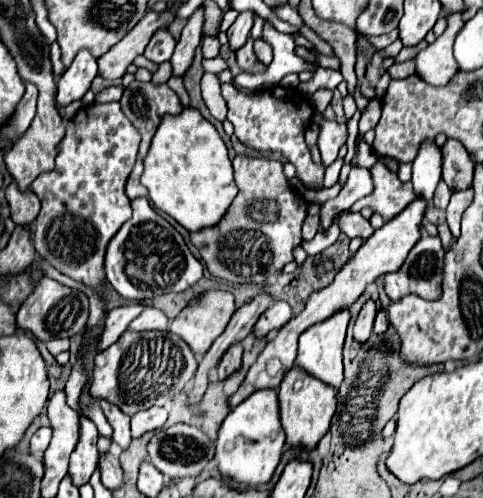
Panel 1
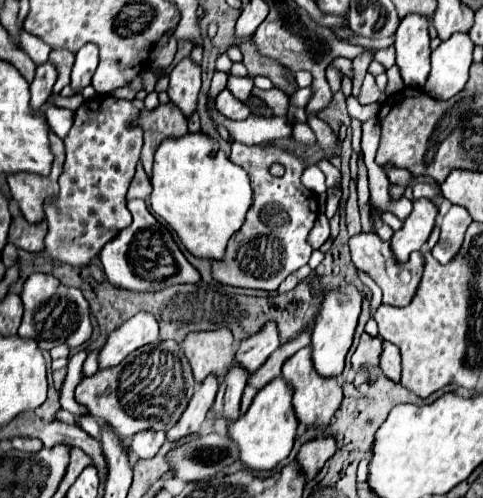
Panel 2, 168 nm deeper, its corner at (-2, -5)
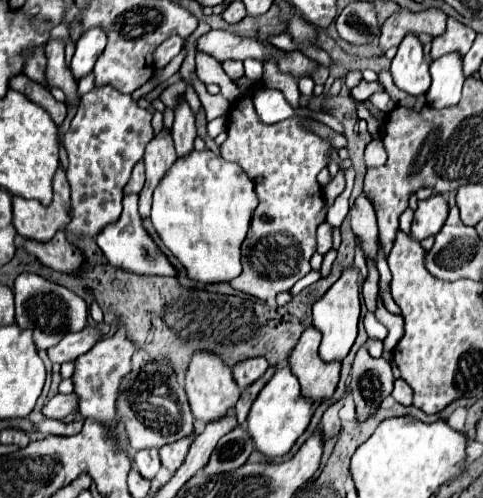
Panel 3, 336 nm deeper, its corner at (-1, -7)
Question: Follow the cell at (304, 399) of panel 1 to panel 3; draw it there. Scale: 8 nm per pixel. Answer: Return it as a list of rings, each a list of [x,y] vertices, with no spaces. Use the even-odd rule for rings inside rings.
[[[313,325],[307,327],[289,357],[291,371],[299,379],[303,395],[315,401],[329,399],[333,395],[341,371],[341,361],[325,363],[323,359],[319,359],[319,339],[321,333]]]

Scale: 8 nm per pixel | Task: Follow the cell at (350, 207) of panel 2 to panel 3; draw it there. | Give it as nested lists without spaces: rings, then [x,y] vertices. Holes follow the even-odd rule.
[[[355,236],[355,241],[356,241],[356,247],[355,247],[354,266],[359,268],[361,278],[365,280],[368,273],[366,260],[363,257],[363,252],[361,251],[361,248],[359,245],[360,241],[357,236]]]

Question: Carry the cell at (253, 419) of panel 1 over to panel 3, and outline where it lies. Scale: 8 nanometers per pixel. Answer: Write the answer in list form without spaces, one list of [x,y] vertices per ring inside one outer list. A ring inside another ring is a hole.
[[[281,365],[255,399],[247,417],[247,429],[255,441],[257,451],[265,453],[267,457],[281,457],[291,451],[297,437],[307,429],[311,415],[313,415],[313,401],[301,395],[299,381],[293,375],[291,367]]]

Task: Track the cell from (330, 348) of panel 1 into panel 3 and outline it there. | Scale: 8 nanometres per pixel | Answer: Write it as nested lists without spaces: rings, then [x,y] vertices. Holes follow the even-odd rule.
[[[347,267],[341,277],[331,285],[331,289],[313,305],[313,325],[323,333],[319,355],[323,361],[343,359],[357,337],[357,321],[359,321],[359,285],[357,285],[357,269]]]

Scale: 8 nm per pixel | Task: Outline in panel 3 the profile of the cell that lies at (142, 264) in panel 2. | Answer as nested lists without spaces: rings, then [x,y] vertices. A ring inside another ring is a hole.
[[[125,195],[123,197],[123,213],[115,223],[109,223],[99,235],[97,245],[105,253],[107,261],[113,267],[137,273],[137,275],[161,275],[161,277],[175,277],[175,269],[167,261],[167,257],[157,249],[153,239],[143,229],[143,221],[137,213],[137,195]]]

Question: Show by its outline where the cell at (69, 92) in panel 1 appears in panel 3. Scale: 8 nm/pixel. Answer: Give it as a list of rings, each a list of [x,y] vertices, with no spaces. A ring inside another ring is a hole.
[[[101,27],[87,29],[81,35],[81,39],[75,45],[75,55],[73,55],[73,61],[71,61],[71,73],[77,79],[81,79],[89,71],[93,71],[93,65],[95,65],[97,57],[103,53],[105,43],[107,43],[107,35]]]

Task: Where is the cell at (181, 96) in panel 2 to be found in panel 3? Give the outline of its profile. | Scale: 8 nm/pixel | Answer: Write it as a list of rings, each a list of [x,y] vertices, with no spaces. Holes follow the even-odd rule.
[[[185,99],[179,101],[175,111],[175,123],[173,123],[173,145],[177,151],[177,157],[185,157],[193,151],[195,141],[195,117],[187,105]]]

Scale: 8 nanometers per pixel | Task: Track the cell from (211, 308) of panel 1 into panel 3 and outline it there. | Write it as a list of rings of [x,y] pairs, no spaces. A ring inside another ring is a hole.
[[[207,351],[193,355],[191,365],[187,369],[187,375],[185,375],[185,393],[187,393],[191,413],[201,425],[207,425],[215,419],[221,419],[223,415],[227,415],[227,411],[233,411],[233,407],[241,395],[233,375],[231,375],[231,369],[219,357],[209,355]]]

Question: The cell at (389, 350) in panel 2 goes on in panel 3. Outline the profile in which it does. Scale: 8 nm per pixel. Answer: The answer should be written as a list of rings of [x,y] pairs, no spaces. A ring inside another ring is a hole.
[[[397,379],[395,381],[395,389],[393,389],[393,399],[399,401],[401,405],[413,405],[413,389],[403,381],[403,379]]]

